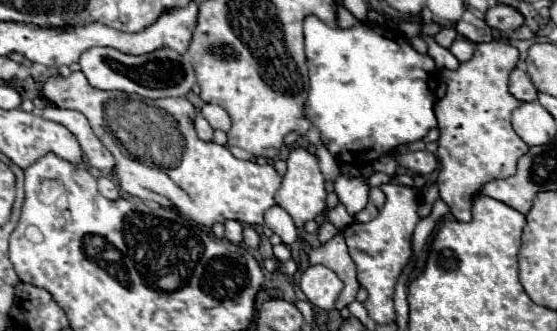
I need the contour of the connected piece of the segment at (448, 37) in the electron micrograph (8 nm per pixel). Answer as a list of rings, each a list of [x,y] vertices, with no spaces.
[[[454,27],[443,28],[441,31],[434,37],[435,41],[442,47],[449,48],[453,41],[456,39],[458,33]]]

